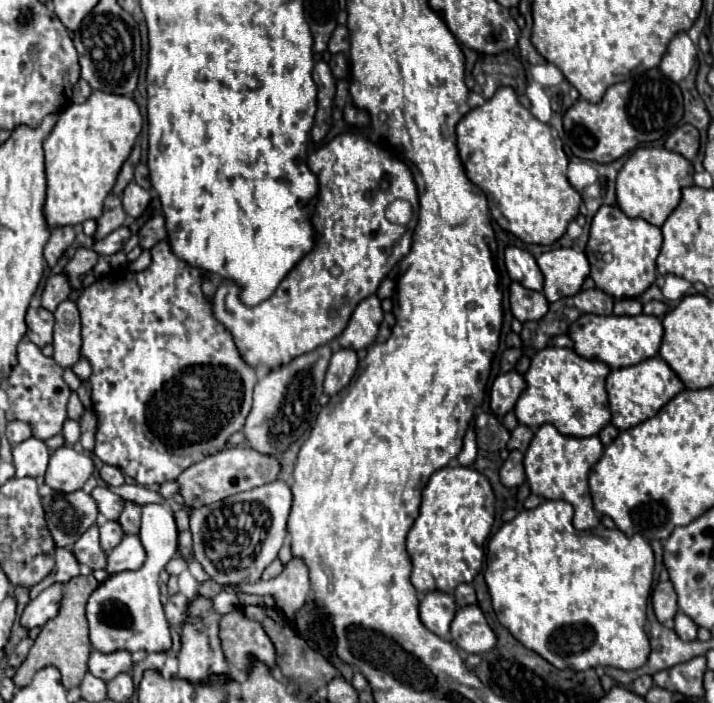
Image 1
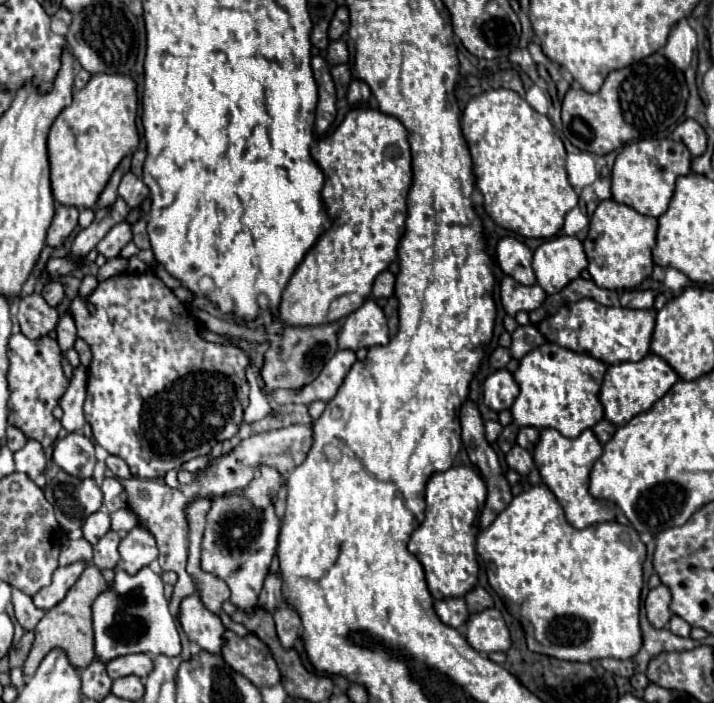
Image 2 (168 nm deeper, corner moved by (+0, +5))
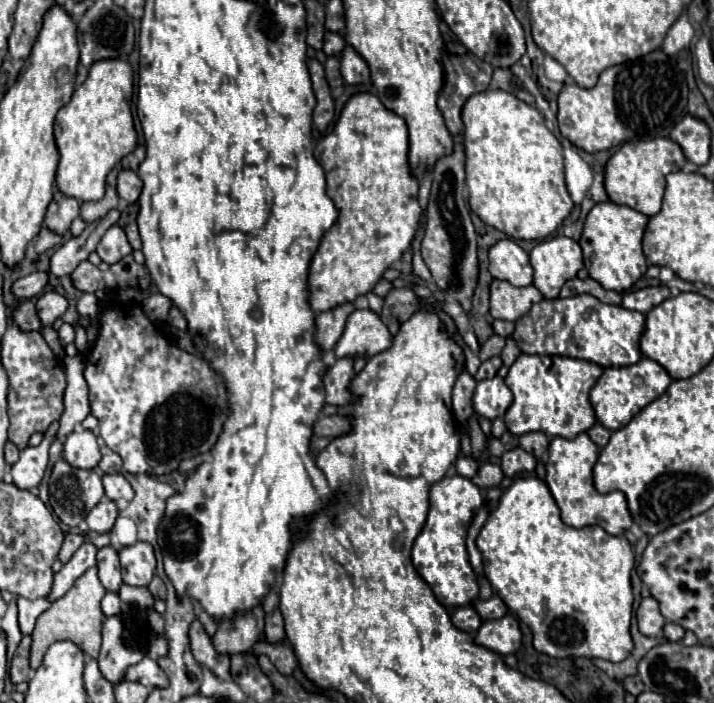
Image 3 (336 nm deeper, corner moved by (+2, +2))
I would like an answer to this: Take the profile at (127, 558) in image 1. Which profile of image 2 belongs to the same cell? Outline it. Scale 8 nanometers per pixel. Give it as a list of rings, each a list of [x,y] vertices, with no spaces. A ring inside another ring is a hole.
[[[133,527],[129,535],[121,539],[119,553],[121,553],[119,569],[123,569],[129,575],[135,575],[139,569],[151,565],[159,555],[153,535],[141,527]]]

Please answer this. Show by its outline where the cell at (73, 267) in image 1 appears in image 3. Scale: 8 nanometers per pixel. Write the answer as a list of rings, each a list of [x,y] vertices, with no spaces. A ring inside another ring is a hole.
[[[33,272],[25,278],[19,278],[15,284],[13,284],[13,294],[15,298],[19,300],[29,300],[29,298],[35,298],[47,284],[47,278],[49,274],[47,272]]]

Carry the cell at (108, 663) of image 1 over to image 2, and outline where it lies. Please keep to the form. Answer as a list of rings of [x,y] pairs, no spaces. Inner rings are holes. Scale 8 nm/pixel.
[[[137,653],[137,655],[117,657],[117,659],[109,661],[105,667],[107,667],[107,673],[111,679],[119,679],[119,677],[127,677],[127,675],[137,675],[137,677],[145,679],[153,671],[153,659],[145,653]]]

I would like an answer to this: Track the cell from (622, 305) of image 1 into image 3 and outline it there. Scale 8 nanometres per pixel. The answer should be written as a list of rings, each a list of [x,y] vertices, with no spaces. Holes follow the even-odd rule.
[[[655,286],[655,288],[643,288],[637,292],[625,292],[621,306],[627,310],[637,310],[641,314],[647,314],[653,306],[661,304],[663,300],[669,298],[669,288],[667,286]]]

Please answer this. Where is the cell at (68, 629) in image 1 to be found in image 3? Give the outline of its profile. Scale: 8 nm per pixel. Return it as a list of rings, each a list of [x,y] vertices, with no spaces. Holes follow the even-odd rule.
[[[89,568],[81,578],[77,578],[77,582],[73,584],[73,588],[59,600],[55,600],[51,604],[51,608],[47,612],[43,612],[37,618],[35,630],[33,630],[33,644],[31,644],[31,668],[37,670],[47,648],[57,642],[57,640],[71,640],[75,642],[87,656],[97,658],[99,656],[99,646],[101,646],[101,598],[105,596],[105,588],[97,578],[97,568]]]

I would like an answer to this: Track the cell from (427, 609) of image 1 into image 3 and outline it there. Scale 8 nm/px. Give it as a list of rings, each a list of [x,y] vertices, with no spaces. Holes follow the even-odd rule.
[[[463,606],[463,608],[453,608],[451,610],[451,622],[455,624],[455,628],[463,630],[463,632],[477,632],[477,628],[481,626],[481,618],[479,614],[473,610],[473,606]]]

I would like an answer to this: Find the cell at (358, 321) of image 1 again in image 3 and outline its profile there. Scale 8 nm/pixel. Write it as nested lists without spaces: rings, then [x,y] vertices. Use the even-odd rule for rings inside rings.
[[[355,310],[347,318],[345,332],[335,346],[335,356],[371,358],[391,346],[391,334],[373,310]]]

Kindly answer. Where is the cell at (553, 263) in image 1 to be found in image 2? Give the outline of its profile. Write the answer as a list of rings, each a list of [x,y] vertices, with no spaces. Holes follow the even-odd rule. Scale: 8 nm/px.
[[[557,235],[543,241],[533,253],[533,271],[547,295],[559,293],[569,281],[577,279],[585,267],[587,257],[577,237]]]

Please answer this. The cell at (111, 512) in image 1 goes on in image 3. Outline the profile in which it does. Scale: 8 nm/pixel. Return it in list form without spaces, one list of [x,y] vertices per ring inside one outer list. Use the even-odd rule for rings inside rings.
[[[105,474],[103,476],[103,486],[105,486],[105,496],[117,504],[129,502],[133,498],[133,488],[131,484],[125,480],[123,474]]]

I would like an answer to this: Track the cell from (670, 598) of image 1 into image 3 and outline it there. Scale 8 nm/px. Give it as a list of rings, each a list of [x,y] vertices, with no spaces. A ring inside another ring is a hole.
[[[653,596],[643,598],[643,602],[637,610],[637,624],[639,624],[641,634],[645,634],[645,636],[659,636],[661,634],[661,630],[665,626],[665,618],[661,616],[659,602]]]

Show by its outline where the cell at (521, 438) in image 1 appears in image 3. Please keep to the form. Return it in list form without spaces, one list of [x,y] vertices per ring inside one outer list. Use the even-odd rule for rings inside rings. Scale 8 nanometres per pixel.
[[[529,432],[521,436],[521,448],[531,452],[535,458],[543,458],[543,454],[547,452],[549,446],[549,438],[543,432]]]

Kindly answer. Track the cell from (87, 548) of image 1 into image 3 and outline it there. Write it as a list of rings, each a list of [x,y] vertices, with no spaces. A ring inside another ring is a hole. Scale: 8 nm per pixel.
[[[103,498],[91,512],[89,516],[85,518],[87,526],[91,532],[97,532],[97,534],[107,534],[113,524],[115,524],[115,518],[117,518],[119,510],[115,506],[115,502],[111,502],[109,498]]]

